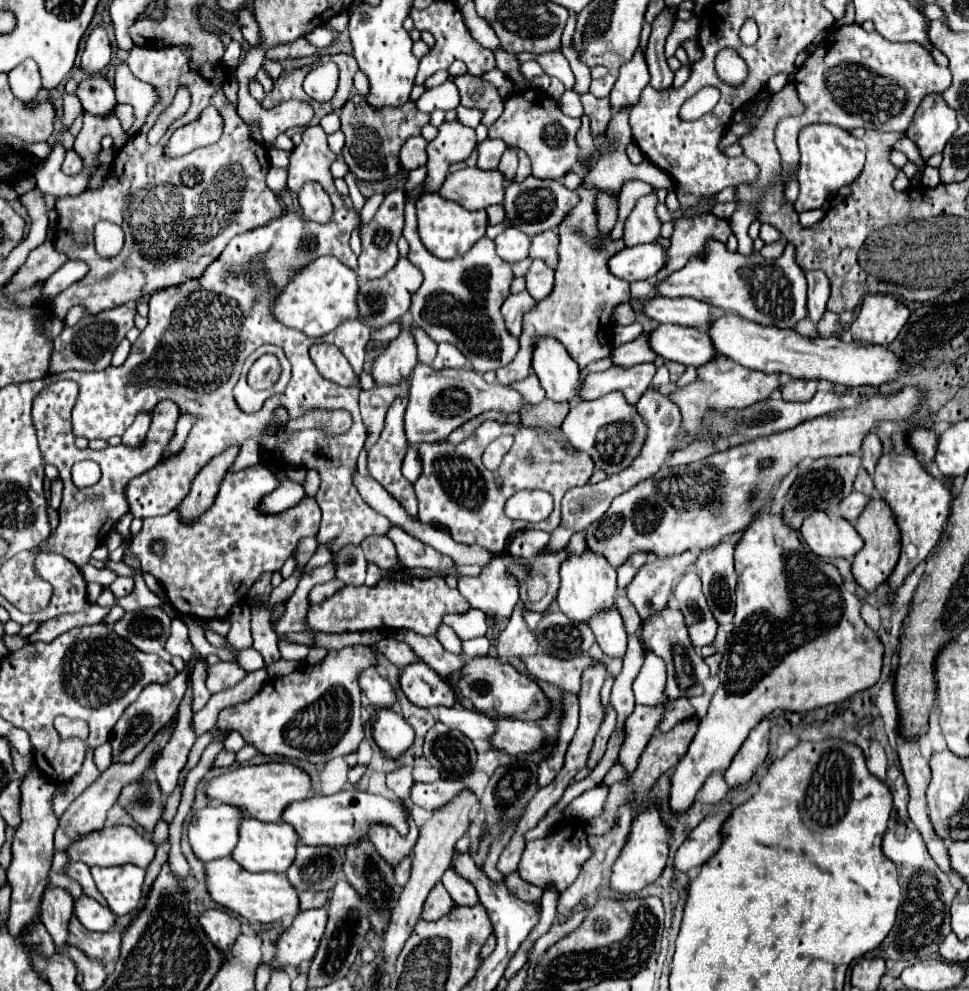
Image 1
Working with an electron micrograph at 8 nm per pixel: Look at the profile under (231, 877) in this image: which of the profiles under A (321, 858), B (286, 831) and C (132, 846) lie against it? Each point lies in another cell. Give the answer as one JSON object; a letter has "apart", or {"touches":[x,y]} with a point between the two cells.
{"A":{"touches":[290,883]},"B":{"touches":[253,872]},"C":"apart"}

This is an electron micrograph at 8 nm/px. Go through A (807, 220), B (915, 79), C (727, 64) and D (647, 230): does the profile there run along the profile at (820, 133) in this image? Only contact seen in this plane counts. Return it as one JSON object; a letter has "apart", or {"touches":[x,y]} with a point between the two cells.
{"A":{"touches":[810,210]},"B":{"touches":[811,124]},"C":"apart","D":"apart"}

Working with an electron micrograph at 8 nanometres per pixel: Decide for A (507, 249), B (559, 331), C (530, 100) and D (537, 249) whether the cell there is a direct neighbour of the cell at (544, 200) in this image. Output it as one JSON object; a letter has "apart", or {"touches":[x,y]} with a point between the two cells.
{"A":{"touches":[519,229]},"B":{"touches":[571,208]},"C":{"touches":[546,179]},"D":{"touches":[543,232]}}

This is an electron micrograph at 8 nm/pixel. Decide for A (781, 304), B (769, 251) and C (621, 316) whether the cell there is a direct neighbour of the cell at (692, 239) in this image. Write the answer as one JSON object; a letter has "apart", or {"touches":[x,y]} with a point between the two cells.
{"A":{"touches":[692,257]},"B":"apart","C":"apart"}

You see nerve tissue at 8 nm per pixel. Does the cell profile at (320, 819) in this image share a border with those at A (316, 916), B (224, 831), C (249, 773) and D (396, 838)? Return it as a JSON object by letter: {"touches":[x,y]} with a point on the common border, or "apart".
{"A":"apart","B":"apart","C":{"touches":[292,802]},"D":{"touches":[392,826]}}

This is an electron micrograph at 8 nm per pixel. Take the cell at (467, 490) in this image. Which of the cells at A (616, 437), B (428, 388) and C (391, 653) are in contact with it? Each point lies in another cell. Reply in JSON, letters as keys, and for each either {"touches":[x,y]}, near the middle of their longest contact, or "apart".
{"A":{"touches":[586,454]},"B":{"touches":[430,441]},"C":"apart"}

